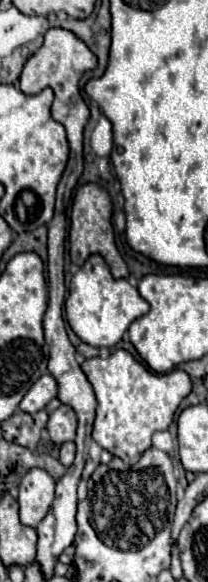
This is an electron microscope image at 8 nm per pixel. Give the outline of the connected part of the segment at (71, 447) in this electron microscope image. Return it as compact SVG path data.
M67 441L67 443L61 445L61 463L65 467L69 467L73 463L73 459L75 459L75 443Z

